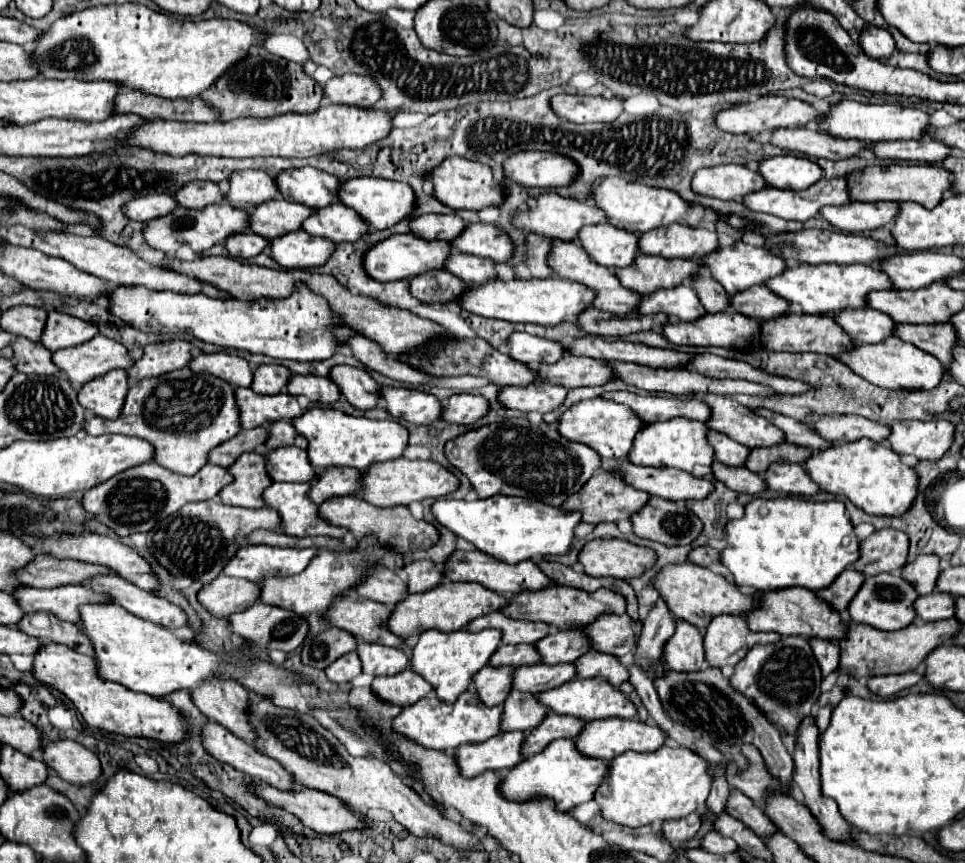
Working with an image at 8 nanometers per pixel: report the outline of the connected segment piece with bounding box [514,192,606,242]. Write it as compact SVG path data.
M546 192L542 196L538 196L538 206L532 208L530 212L520 212L514 222L530 232L538 232L544 236L554 236L558 240L578 240L578 232L584 226L592 226L592 224L604 224L606 222L606 214L590 200L576 200L576 198L564 198L556 192Z

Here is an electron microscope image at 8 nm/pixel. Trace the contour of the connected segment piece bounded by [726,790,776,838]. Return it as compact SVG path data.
M730 790L728 800L726 800L726 812L730 816L734 816L736 820L742 820L750 830L754 830L762 838L766 838L766 836L776 832L776 826L764 816L764 810L758 808L740 790Z

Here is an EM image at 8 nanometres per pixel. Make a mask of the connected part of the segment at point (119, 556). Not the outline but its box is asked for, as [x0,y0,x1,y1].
[20,532,156,590]

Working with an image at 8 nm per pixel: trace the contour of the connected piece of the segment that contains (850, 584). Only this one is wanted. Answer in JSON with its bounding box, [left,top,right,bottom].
[818,568,864,612]

